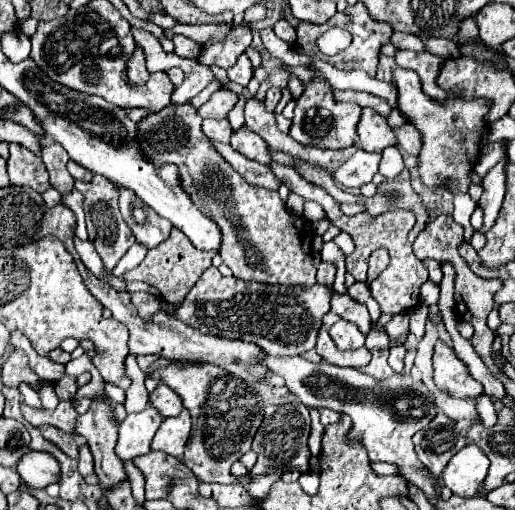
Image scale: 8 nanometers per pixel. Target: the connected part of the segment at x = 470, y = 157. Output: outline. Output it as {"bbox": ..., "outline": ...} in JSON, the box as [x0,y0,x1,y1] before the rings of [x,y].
{"bbox":[394,70,492,194],"outline":[[[394,70],[394,80],[398,88],[398,108],[422,136],[422,150],[418,156],[418,172],[422,184],[428,188],[444,186],[452,194],[466,194],[472,184],[470,174],[482,150],[482,138],[488,130],[484,116],[488,114],[492,102],[486,98],[464,100],[452,90],[448,90],[446,100],[436,102],[422,90],[420,78],[414,70]]]}

